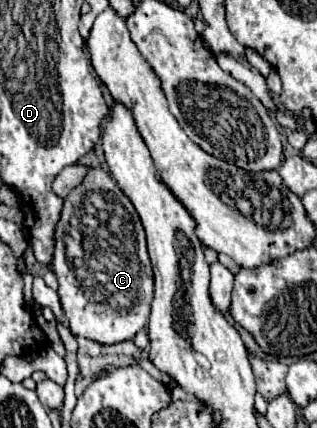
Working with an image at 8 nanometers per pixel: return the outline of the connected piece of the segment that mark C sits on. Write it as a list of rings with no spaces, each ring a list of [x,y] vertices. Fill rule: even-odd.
[[[92,167],[88,177],[64,199],[64,209],[60,221],[56,225],[54,235],[54,257],[52,257],[52,271],[58,277],[58,295],[64,309],[64,315],[70,323],[70,333],[74,337],[86,337],[98,343],[120,343],[132,339],[150,317],[150,303],[154,297],[154,277],[147,250],[147,241],[140,217],[130,199],[124,195],[116,181],[106,173],[102,167]],[[84,189],[104,189],[104,193],[114,193],[116,200],[116,247],[106,249],[106,255],[92,253],[90,247],[84,249],[84,259],[74,261],[64,253],[64,233],[68,231],[68,221],[72,213],[76,213],[76,205],[80,205],[80,197],[84,197]],[[122,225],[122,229],[120,229]]]

